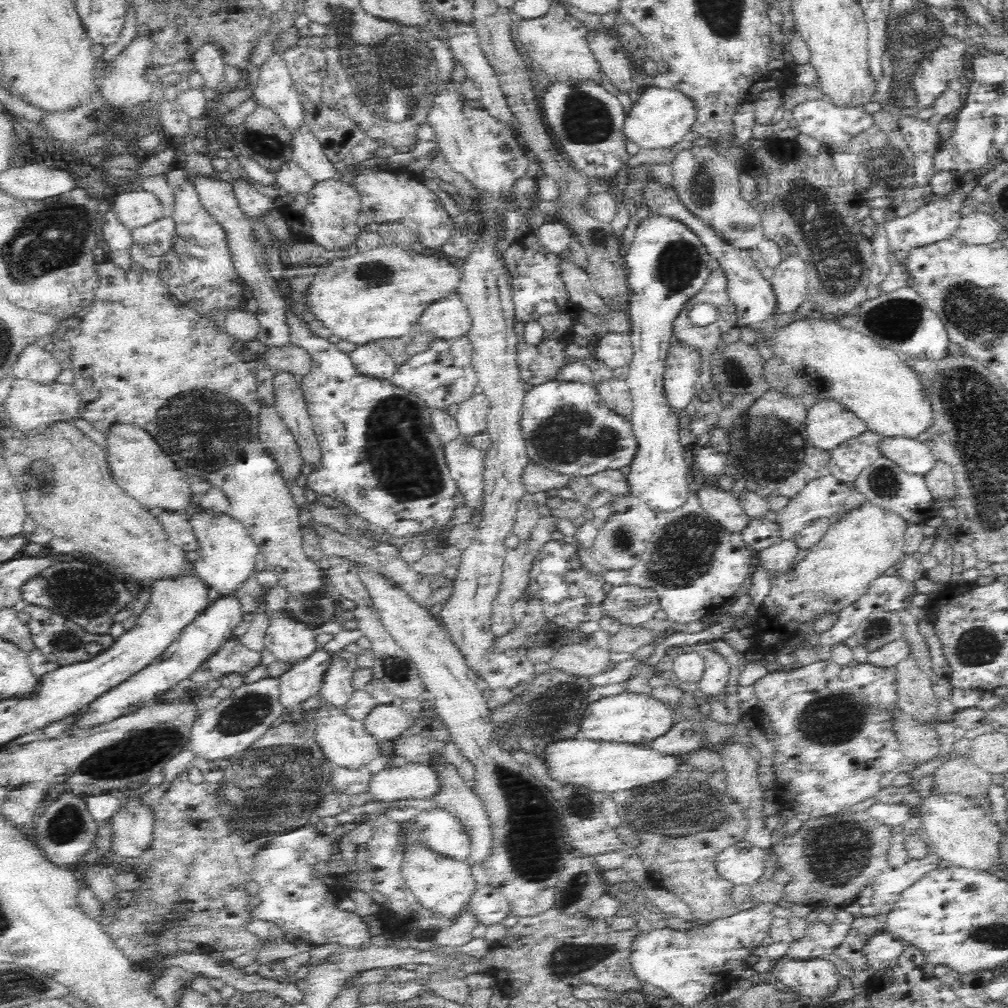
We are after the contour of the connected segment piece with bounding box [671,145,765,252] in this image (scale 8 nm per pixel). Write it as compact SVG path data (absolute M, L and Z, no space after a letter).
M694 145L690 149L684 149L676 154L673 159L673 182L672 190L680 203L685 206L688 212L696 216L707 228L710 228L729 248L740 250L741 252L755 250L758 244L765 238L764 223L762 215L758 213L751 202L746 202L740 192L738 180L741 169L733 166L733 163L725 156L716 154L714 148L710 150L706 146Z

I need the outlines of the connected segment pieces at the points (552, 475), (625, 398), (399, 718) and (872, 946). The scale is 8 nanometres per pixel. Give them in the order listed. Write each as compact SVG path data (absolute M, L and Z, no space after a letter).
M532 462L528 464L523 474L525 491L532 493L545 491L549 494L555 494L562 488L568 488L570 480L574 480L574 475L563 475Z
M612 378L600 383L597 386L597 391L606 407L622 419L631 420L634 405L627 381Z
M388 703L374 708L362 724L365 726L365 732L378 742L387 742L401 737L412 725L412 719L406 716L404 710Z
M882 930L878 936L870 939L868 946L864 947L868 967L879 970L885 966L890 966L890 963L902 954L904 944Z

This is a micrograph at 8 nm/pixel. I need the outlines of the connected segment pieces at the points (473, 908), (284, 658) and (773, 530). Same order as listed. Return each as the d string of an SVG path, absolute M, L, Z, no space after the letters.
M492 886L476 890L466 908L476 917L477 922L484 926L502 924L502 920L511 914L510 903Z
M282 611L271 618L262 647L276 658L276 662L288 665L289 669L310 658L319 642L316 631L290 619Z
M751 520L741 532L744 542L756 554L783 541L783 527L777 520Z

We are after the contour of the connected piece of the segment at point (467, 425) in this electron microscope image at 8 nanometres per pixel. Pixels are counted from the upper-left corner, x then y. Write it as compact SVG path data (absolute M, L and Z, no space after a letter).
M484 393L474 394L467 401L459 404L456 415L459 432L466 438L484 432L487 424L485 416L489 409L488 395Z

